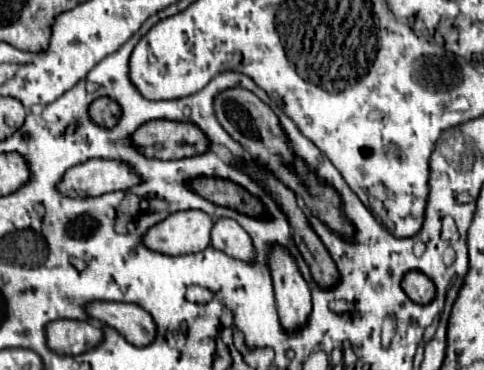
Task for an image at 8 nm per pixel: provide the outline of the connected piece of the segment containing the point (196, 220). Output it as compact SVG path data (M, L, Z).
M202 210L174 212L162 222L154 224L144 236L142 244L154 252L166 256L180 256L190 252L202 252L210 246L212 220Z

